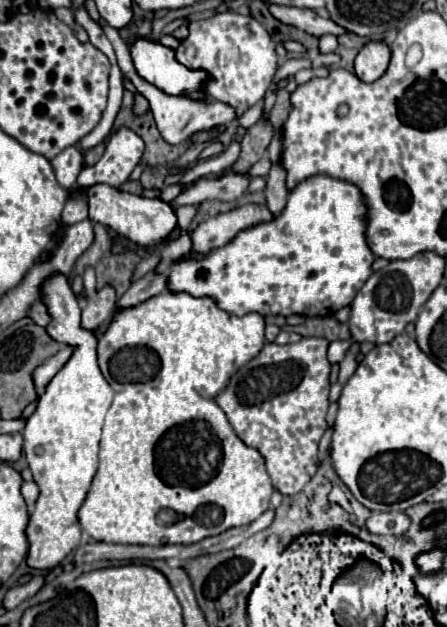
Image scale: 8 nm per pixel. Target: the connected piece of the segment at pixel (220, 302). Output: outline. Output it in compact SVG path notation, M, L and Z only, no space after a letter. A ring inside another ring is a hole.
M317 174L289 190L285 208L279 216L273 216L271 222L245 228L235 236L235 240L223 248L215 248L215 252L205 254L201 260L175 260L167 274L171 276L169 292L187 292L195 298L209 296L221 310L235 316L245 316L249 312L257 312L261 316L329 316L349 306L359 288L371 276L375 256L367 244L365 230L367 206L361 190L347 180Z

